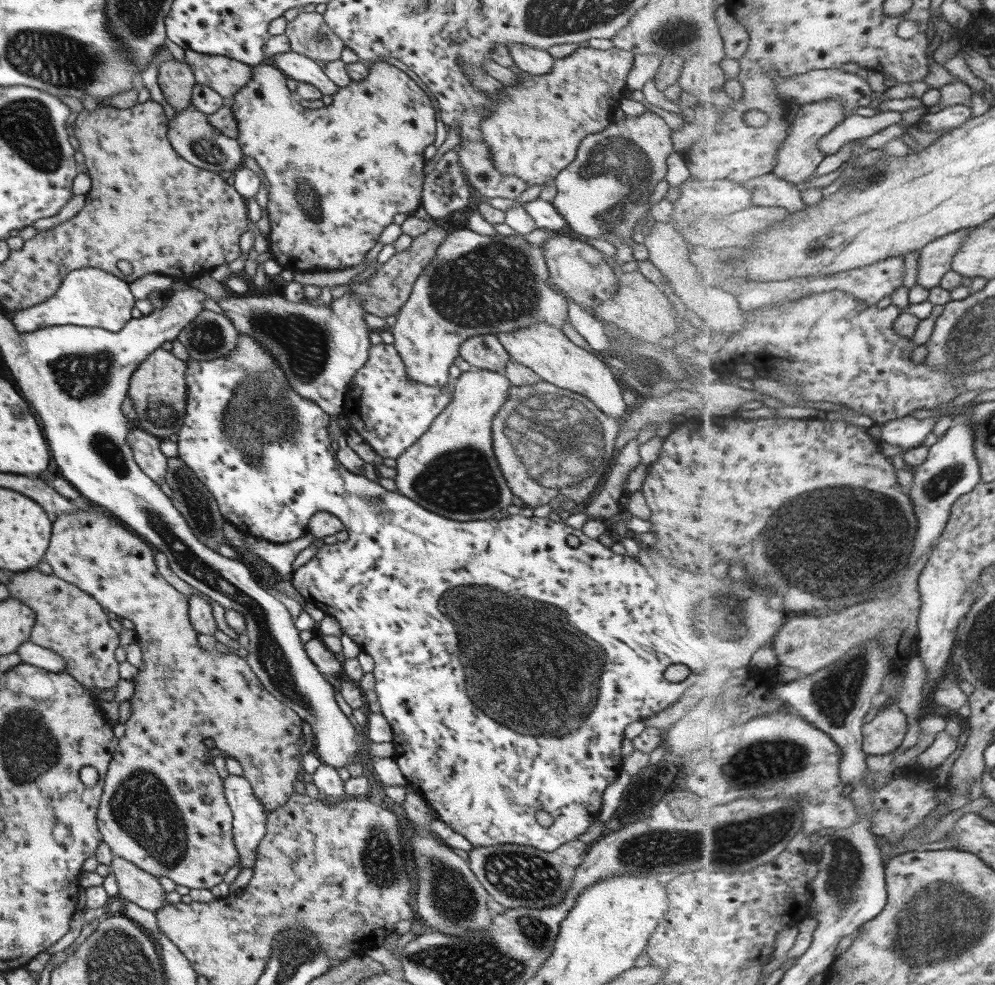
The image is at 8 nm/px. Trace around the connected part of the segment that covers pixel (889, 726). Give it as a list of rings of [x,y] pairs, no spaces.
[[[894,700],[872,722],[864,726],[865,751],[874,756],[892,754],[904,744],[908,732],[908,714],[904,714],[898,706],[898,700]]]

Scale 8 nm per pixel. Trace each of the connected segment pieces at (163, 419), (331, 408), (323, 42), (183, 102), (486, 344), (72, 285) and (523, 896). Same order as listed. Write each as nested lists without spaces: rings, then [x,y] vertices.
[[[157,348],[138,365],[130,379],[128,395],[132,397],[138,413],[133,423],[160,439],[177,434],[182,428],[187,407],[187,362],[178,359],[171,351]]]
[[[252,293],[248,296],[231,294],[220,297],[218,300],[218,306],[224,311],[224,315],[230,319],[239,334],[247,334],[247,336],[252,337],[262,348],[265,348],[265,350],[271,354],[271,357],[275,360],[276,364],[283,367],[290,388],[293,388],[293,391],[296,392],[298,396],[315,402],[326,414],[329,414],[332,417],[336,417],[343,412],[345,392],[349,388],[349,382],[354,378],[357,371],[364,366],[364,363],[369,357],[369,350],[371,347],[369,336],[370,328],[366,325],[366,322],[364,322],[364,315],[366,315],[367,312],[362,308],[362,305],[363,302],[358,297],[349,295],[348,293],[345,293],[340,298],[332,299],[330,306],[310,306],[310,304],[303,303],[300,300],[298,303],[291,302],[283,295],[264,295],[259,293]]]
[[[300,12],[288,22],[285,35],[291,50],[325,63],[340,59],[344,41],[327,25],[323,14]]]
[[[173,59],[160,63],[158,82],[166,102],[175,112],[181,112],[191,104],[191,93],[196,79],[185,62]]]
[[[494,334],[467,338],[459,348],[459,356],[476,369],[499,371],[509,363],[509,354]]]
[[[78,268],[64,277],[54,296],[32,308],[14,312],[11,321],[20,334],[64,325],[105,328],[118,332],[132,319],[134,303],[129,283],[99,268]]]
[[[579,839],[559,846],[555,851],[544,852],[537,848],[519,844],[499,844],[491,847],[473,847],[469,850],[469,867],[482,883],[488,894],[506,909],[509,908],[544,908],[560,904],[566,891],[572,884],[576,869],[582,864],[582,859],[589,845]]]

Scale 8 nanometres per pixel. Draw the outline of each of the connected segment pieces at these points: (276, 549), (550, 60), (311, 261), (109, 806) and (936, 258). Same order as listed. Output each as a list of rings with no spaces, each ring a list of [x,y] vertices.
[[[307,532],[296,540],[276,544],[263,538],[245,533],[247,548],[254,551],[261,559],[264,559],[281,579],[286,579],[293,573],[292,562],[300,552],[308,548],[314,542],[314,535]]]
[[[507,44],[507,48],[520,70],[527,74],[548,74],[552,72],[555,59],[547,51],[525,44]]]
[[[386,61],[370,65],[368,76],[364,80],[351,81],[348,86],[339,87],[338,92],[332,96],[332,103],[317,109],[305,108],[294,99],[292,92],[286,87],[287,78],[274,64],[266,62],[256,65],[253,67],[252,78],[248,84],[242,87],[229,102],[238,123],[236,139],[243,156],[251,156],[256,161],[268,183],[267,213],[271,226],[267,238],[269,252],[272,254],[272,259],[276,260],[283,270],[290,270],[293,274],[323,269],[343,270],[356,266],[362,263],[365,255],[376,246],[382,231],[394,222],[396,214],[410,216],[421,207],[423,183],[426,176],[423,172],[426,163],[424,150],[436,140],[436,111],[432,106],[432,100],[406,72]]]
[[[77,509],[76,512],[69,512],[64,516],[58,516],[54,522],[54,536],[50,542],[50,548],[44,555],[44,561],[48,562],[58,578],[77,586],[81,591],[87,592],[92,598],[98,601],[104,608],[108,608],[111,616],[121,616],[128,618],[134,624],[136,632],[136,642],[142,650],[142,667],[130,682],[134,682],[134,694],[128,700],[132,703],[132,715],[124,724],[126,730],[124,737],[119,740],[113,752],[107,775],[105,776],[103,794],[97,812],[98,830],[101,832],[103,842],[106,842],[111,848],[113,855],[125,858],[138,868],[145,870],[148,874],[154,876],[166,876],[180,886],[186,886],[190,889],[211,889],[224,880],[224,874],[229,868],[232,868],[239,862],[239,852],[234,844],[233,835],[233,812],[228,805],[225,793],[223,778],[220,777],[213,765],[213,760],[208,753],[208,747],[204,745],[204,739],[214,740],[214,744],[224,752],[224,756],[235,758],[243,767],[243,777],[249,780],[254,795],[262,803],[265,811],[272,812],[277,808],[284,807],[288,799],[294,795],[292,784],[296,782],[298,772],[303,770],[300,764],[302,746],[304,746],[304,737],[302,731],[302,719],[291,708],[280,703],[274,696],[271,696],[258,681],[242,652],[232,652],[222,654],[213,651],[206,651],[199,645],[195,631],[189,620],[189,598],[180,594],[161,574],[155,563],[156,549],[150,546],[142,537],[130,530],[122,523],[111,520],[111,517],[98,510]]]
[[[968,227],[953,232],[924,248],[919,266],[919,284],[929,289],[941,286],[943,278],[953,269],[953,260],[962,249],[964,241],[970,239],[970,234],[976,229],[977,227]]]

